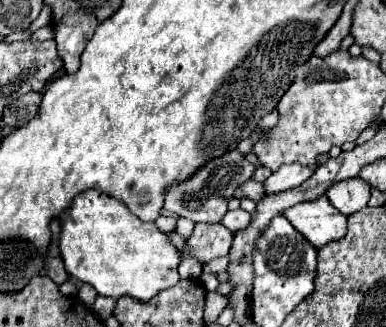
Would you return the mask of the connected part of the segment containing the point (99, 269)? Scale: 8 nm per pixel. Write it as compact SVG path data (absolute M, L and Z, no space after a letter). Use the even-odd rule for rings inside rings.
M89 189L79 193L59 219L59 251L65 261L65 271L69 277L93 285L99 295L115 299L129 295L139 301L149 301L155 293L179 281L179 255L175 245L155 223L143 223L135 217L123 201Z

